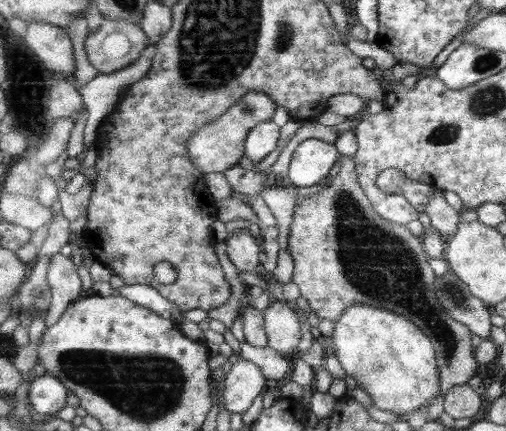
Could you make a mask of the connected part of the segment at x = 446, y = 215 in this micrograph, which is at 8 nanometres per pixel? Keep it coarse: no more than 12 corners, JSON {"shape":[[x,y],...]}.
{"shape":[[433,187],[426,215],[431,227],[450,237],[460,222],[460,213]]}

